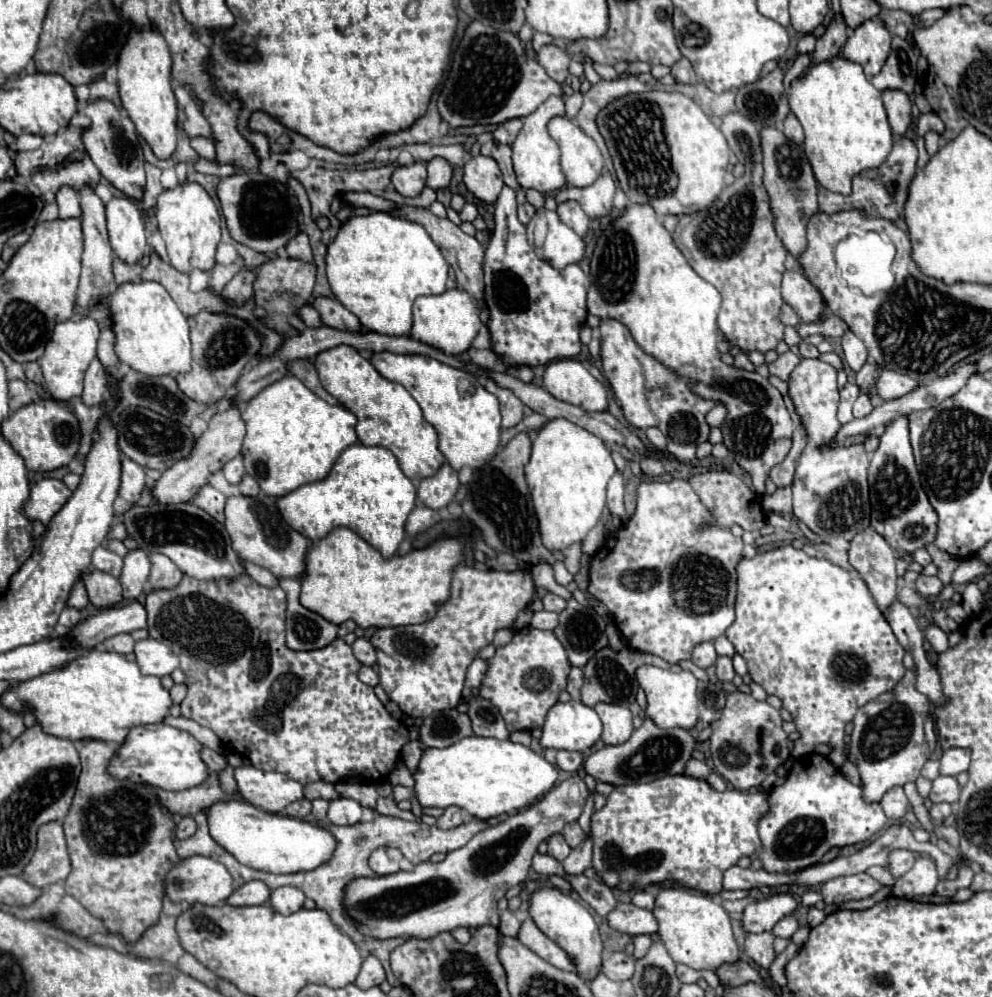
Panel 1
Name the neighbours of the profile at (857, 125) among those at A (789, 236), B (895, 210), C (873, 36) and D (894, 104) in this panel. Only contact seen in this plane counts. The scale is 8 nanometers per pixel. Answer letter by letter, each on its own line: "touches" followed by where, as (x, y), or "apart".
A: touches (810, 164)
B: touches (857, 174)
C: touches (858, 64)
D: touches (886, 115)

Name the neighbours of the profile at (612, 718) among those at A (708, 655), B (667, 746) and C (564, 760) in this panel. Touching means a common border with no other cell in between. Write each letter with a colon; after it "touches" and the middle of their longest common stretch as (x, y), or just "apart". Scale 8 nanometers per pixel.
A: apart
B: touches (621, 742)
C: apart

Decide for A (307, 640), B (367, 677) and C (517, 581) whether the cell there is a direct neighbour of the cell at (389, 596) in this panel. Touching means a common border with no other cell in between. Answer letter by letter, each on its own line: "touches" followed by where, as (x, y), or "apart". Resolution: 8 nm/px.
A: touches (312, 610)
B: apart
C: touches (437, 606)

